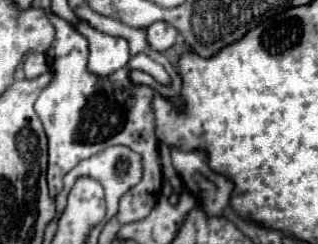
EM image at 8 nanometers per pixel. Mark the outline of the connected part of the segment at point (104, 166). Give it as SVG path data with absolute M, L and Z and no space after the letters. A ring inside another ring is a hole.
M110 146L110 148L106 148L104 152L88 158L88 160L82 160L70 174L64 176L64 190L54 198L54 202L56 202L56 214L60 214L60 212L64 210L66 196L68 196L74 180L76 180L78 176L82 176L82 174L96 174L96 180L104 186L104 192L106 192L106 218L104 218L104 222L106 222L106 220L110 220L110 218L118 212L118 200L120 200L120 196L140 180L140 176L142 176L140 156L138 156L136 152L132 152L130 148L126 148L126 146ZM122 158L126 158L126 164L128 164L128 166L126 166L126 172L122 172L122 170L116 166L116 162L120 162Z

